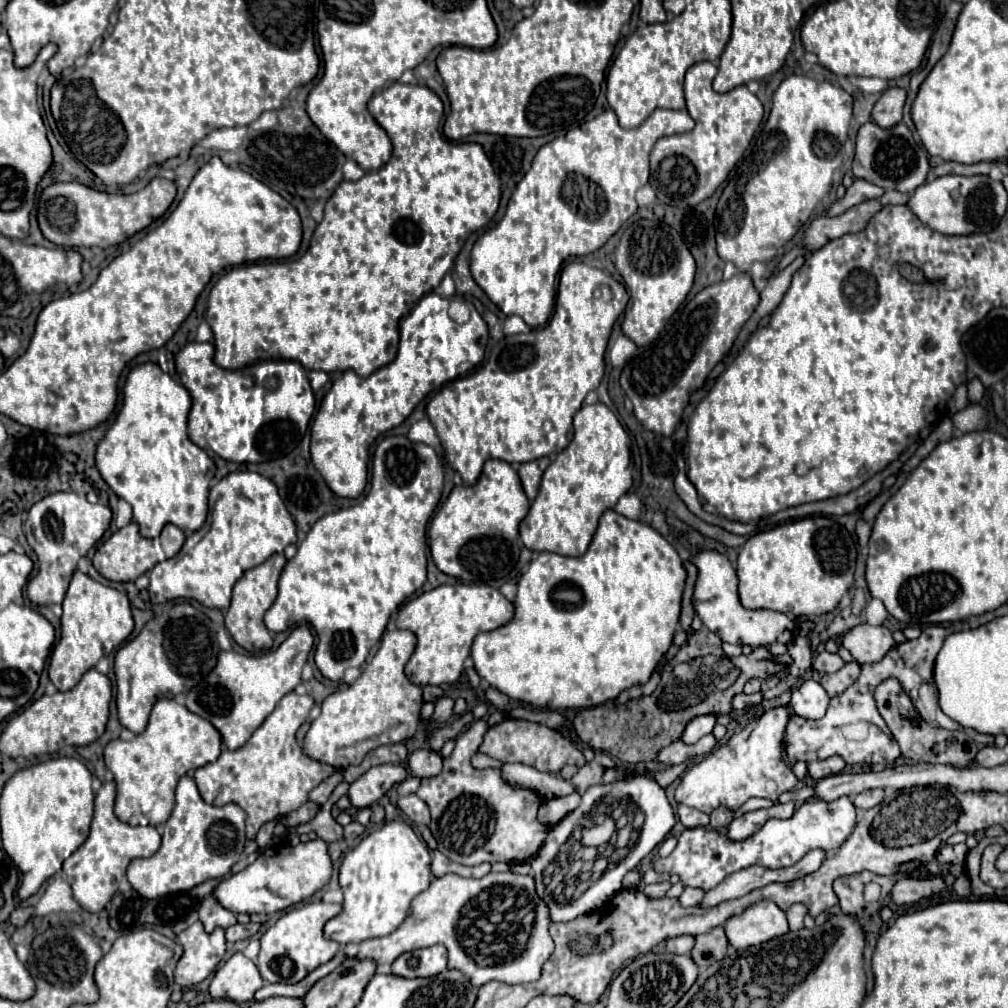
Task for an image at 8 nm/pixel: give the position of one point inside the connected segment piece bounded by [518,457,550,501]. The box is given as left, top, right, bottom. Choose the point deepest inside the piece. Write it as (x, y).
(531, 473)

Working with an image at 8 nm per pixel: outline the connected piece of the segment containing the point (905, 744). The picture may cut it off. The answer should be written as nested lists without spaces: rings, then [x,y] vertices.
[[[886,679],[886,683],[880,683],[876,689],[876,705],[880,709],[880,715],[888,723],[888,729],[892,731],[894,739],[898,741],[902,755],[914,759],[914,761],[926,761],[926,763],[942,763],[942,765],[954,765],[954,767],[966,767],[974,761],[978,747],[970,737],[960,735],[958,731],[946,731],[930,727],[914,709],[910,703],[910,697],[900,691],[900,683],[896,679]]]

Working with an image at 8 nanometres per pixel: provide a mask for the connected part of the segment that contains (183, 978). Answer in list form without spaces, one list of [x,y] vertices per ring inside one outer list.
[[[200,921],[184,929],[178,935],[178,941],[184,947],[184,953],[176,965],[174,979],[182,987],[194,987],[202,983],[226,953],[224,929],[218,927],[212,933],[206,933]]]

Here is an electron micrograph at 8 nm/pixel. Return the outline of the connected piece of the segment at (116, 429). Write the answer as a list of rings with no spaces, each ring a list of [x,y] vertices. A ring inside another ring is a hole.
[[[144,363],[136,365],[124,385],[122,409],[114,425],[106,431],[106,437],[96,447],[96,467],[110,489],[132,505],[134,521],[140,525],[140,535],[154,539],[160,535],[164,525],[172,523],[182,531],[198,531],[208,515],[208,487],[216,473],[214,461],[208,453],[190,441],[186,421],[190,413],[192,397],[184,385],[176,383],[158,365]]]

